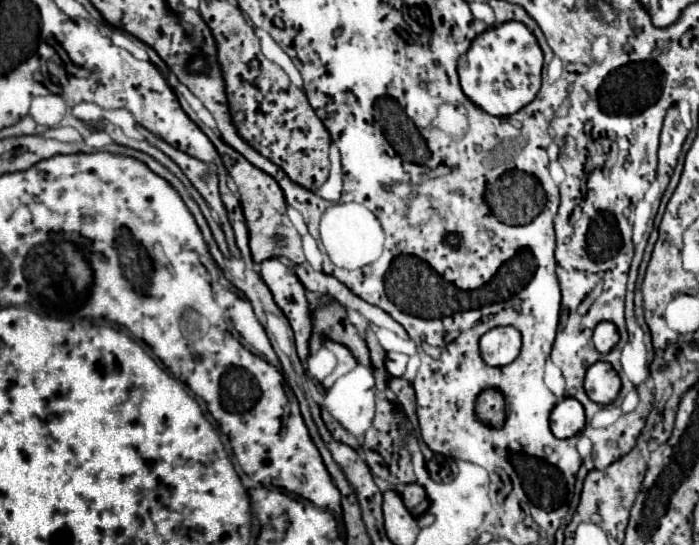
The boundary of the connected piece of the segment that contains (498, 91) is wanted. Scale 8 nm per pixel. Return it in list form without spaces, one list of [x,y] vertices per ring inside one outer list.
[[[507,21],[497,27],[491,27],[477,35],[471,47],[465,53],[465,65],[459,67],[459,79],[463,93],[485,113],[493,117],[507,117],[517,113],[527,103],[531,103],[541,87],[541,69],[543,69],[543,51],[535,39],[535,35],[519,21]]]

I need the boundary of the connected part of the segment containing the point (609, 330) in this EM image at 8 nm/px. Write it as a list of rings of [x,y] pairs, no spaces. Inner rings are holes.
[[[601,321],[593,333],[593,345],[599,353],[609,353],[619,341],[617,327],[611,321]]]

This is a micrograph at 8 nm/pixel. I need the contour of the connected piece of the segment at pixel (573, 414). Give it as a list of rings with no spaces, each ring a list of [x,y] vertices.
[[[565,397],[561,403],[555,405],[551,413],[551,431],[557,439],[573,437],[581,433],[583,427],[585,427],[585,411],[577,399]]]

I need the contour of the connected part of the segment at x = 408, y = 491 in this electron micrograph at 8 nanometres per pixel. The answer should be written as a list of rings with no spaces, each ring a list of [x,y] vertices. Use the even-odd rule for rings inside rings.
[[[409,483],[409,485],[405,485],[401,497],[403,497],[405,507],[407,507],[407,509],[413,509],[413,507],[417,507],[417,505],[427,497],[427,493],[425,493],[425,489],[423,489],[421,485]]]

